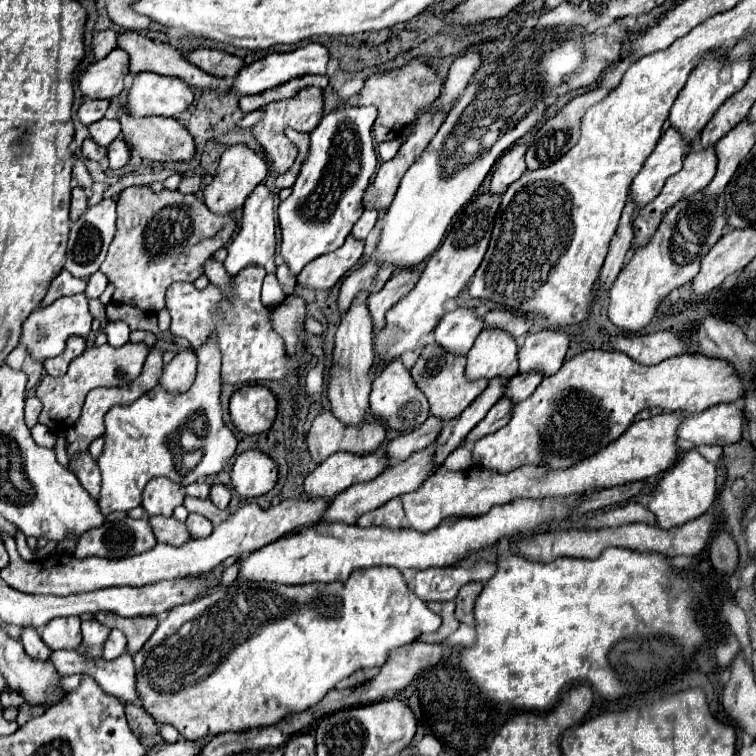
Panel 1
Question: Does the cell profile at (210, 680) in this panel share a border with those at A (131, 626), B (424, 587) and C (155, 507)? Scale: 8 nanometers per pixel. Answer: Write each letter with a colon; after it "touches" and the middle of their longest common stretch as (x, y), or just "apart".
A: touches (149, 638)
B: touches (413, 592)
C: apart

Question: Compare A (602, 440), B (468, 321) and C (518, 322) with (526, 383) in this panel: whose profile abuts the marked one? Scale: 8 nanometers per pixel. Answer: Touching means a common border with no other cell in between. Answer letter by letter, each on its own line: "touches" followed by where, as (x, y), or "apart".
A: touches (532, 393)
B: apart
C: apart

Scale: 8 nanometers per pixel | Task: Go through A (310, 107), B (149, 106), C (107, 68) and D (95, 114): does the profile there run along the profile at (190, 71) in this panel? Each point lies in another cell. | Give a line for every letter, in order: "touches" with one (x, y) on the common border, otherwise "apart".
A: apart
B: touches (167, 75)
C: touches (127, 55)
D: apart

